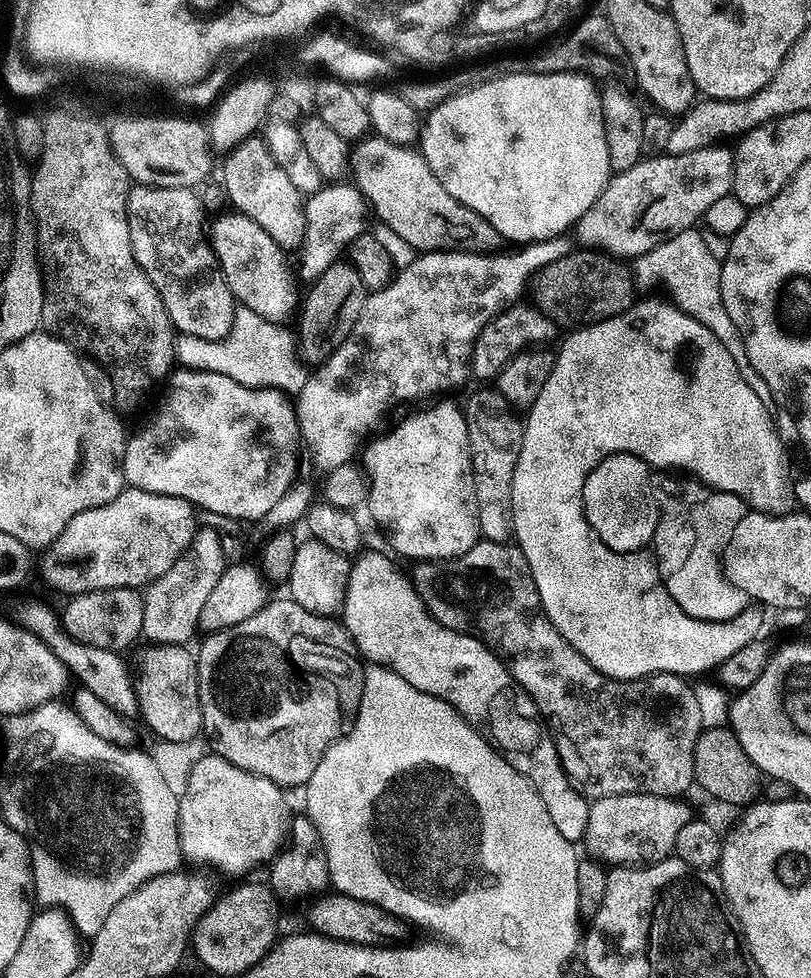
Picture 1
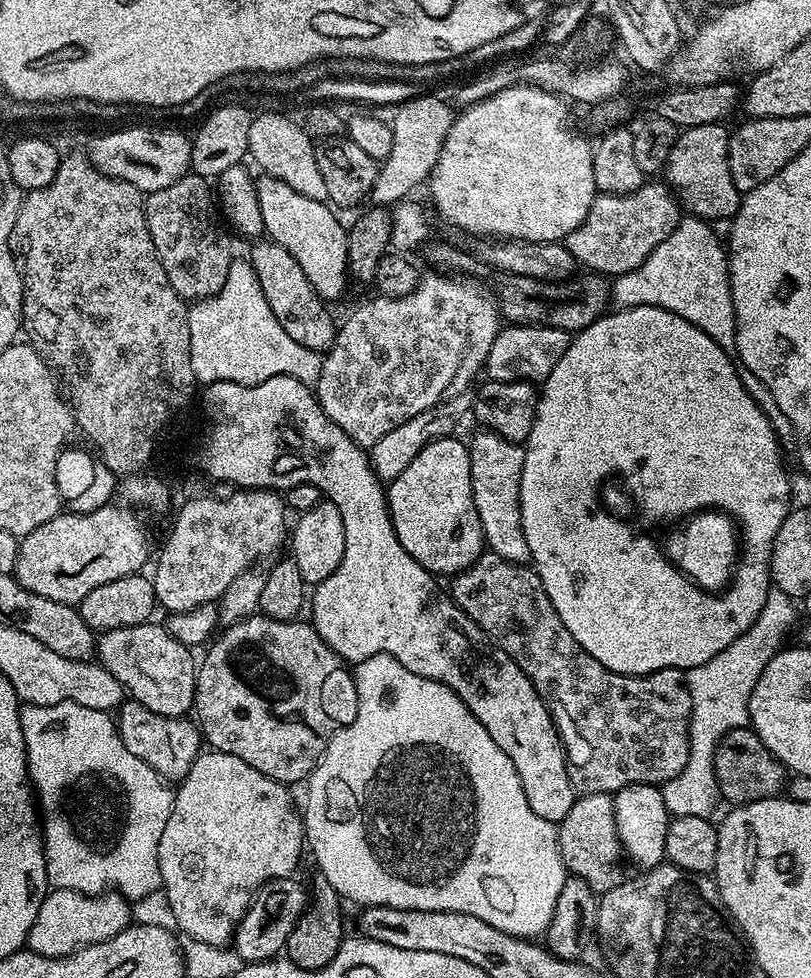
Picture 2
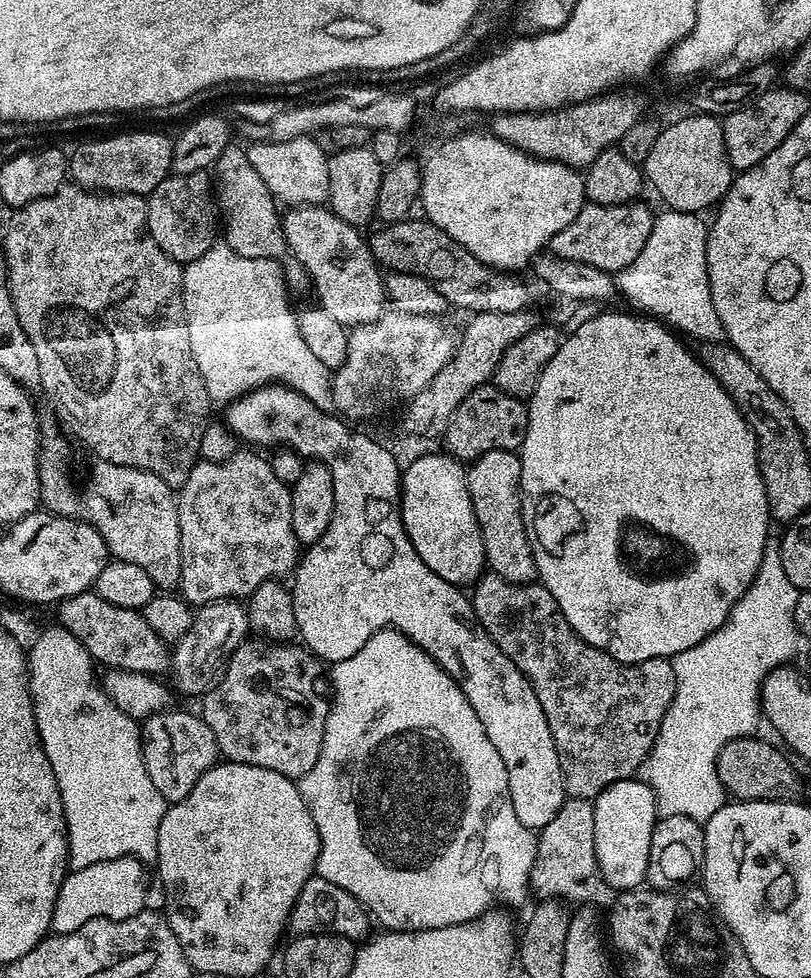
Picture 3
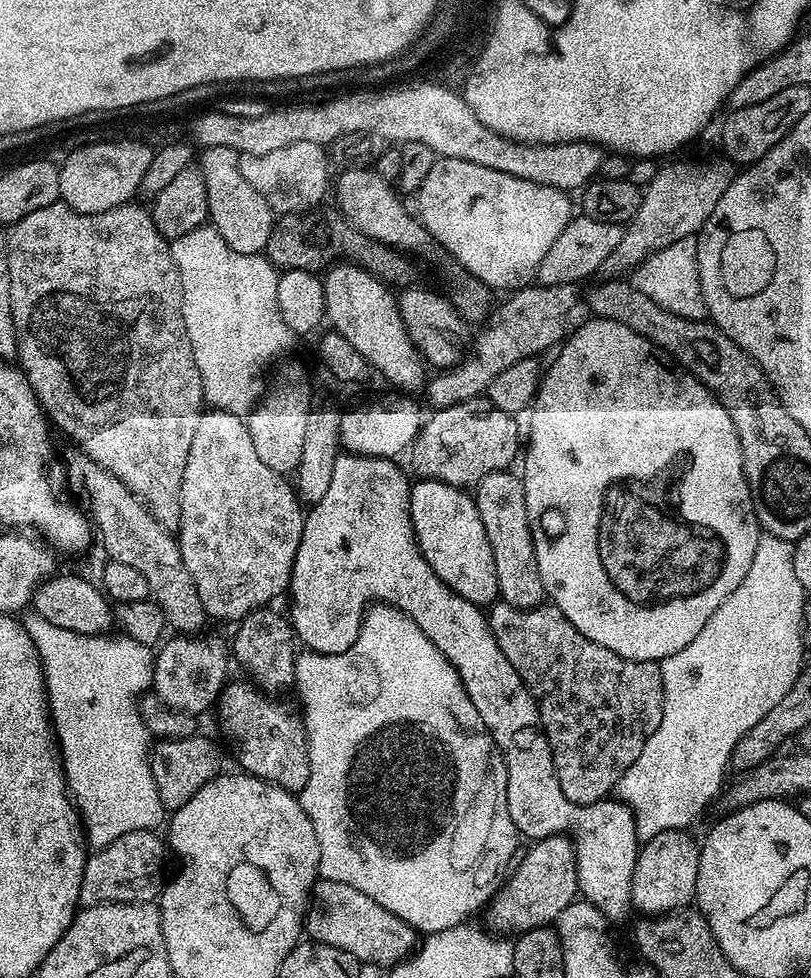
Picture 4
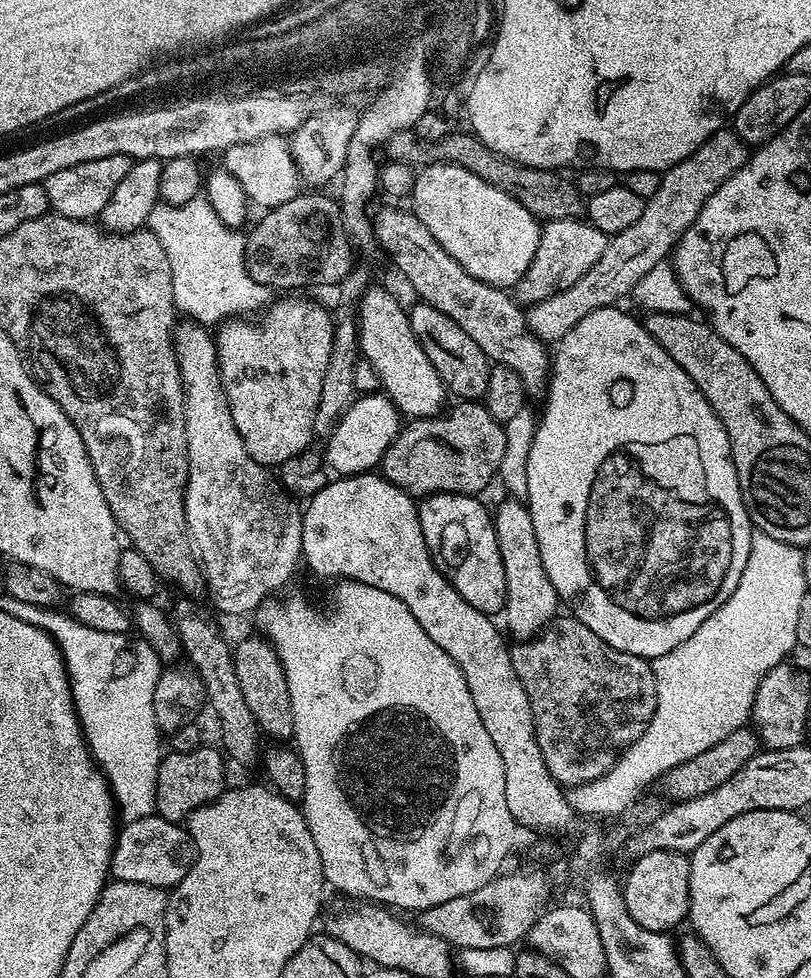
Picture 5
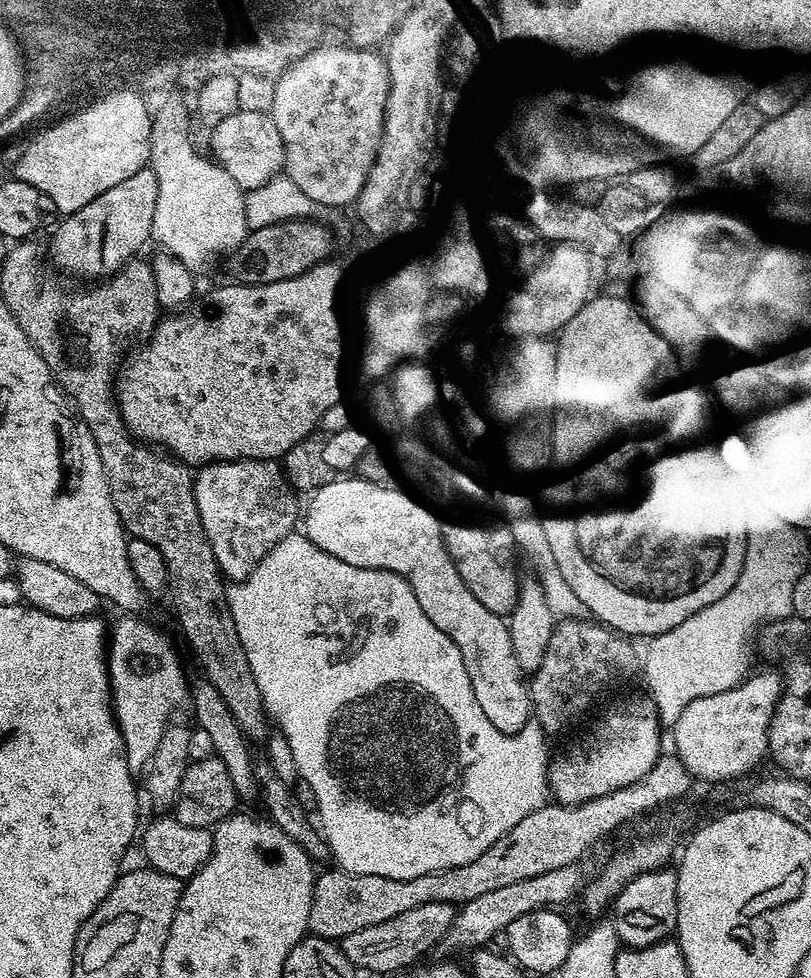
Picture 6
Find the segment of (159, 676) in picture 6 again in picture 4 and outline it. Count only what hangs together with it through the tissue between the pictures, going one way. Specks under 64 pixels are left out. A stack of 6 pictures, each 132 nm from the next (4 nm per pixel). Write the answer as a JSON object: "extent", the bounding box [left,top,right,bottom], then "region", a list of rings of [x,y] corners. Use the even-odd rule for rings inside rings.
{"extent":[22,610,166,850],"region":[[[35,610],[25,611],[22,623],[44,665],[50,719],[71,795],[78,801],[87,843],[99,850],[122,838],[122,834],[159,829],[159,824],[165,823],[166,809],[162,798],[158,798],[152,773],[148,727],[140,717],[141,699],[152,688],[153,649],[123,634],[87,636],[62,630],[62,626],[50,626]]]}

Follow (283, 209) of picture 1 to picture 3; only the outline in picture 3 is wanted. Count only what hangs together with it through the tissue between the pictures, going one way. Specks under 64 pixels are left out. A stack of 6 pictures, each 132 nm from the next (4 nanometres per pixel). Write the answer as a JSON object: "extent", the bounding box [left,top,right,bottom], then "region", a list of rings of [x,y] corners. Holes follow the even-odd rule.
{"extent":[282,206,385,326],"region":[[[300,206],[289,207],[283,213],[282,223],[287,251],[293,252],[297,262],[308,271],[320,299],[317,300],[319,307],[324,308],[326,314],[345,326],[372,324],[384,315],[385,277],[372,257],[365,237],[360,237],[353,225],[337,220],[336,215],[324,206],[312,206],[307,210]],[[331,240],[336,240],[333,248],[328,245]],[[304,244],[308,245],[304,248]]]}

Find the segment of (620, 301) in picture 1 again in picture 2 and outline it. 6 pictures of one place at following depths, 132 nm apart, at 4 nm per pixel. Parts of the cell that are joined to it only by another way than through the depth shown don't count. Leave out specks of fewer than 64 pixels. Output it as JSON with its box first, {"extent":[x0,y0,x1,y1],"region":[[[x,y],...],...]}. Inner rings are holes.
{"extent":[495,271,612,334],"region":[[[585,271],[571,280],[539,280],[522,278],[518,274],[500,274],[495,278],[496,307],[508,324],[541,324],[544,328],[557,328],[575,334],[593,324],[610,308],[612,285],[609,277],[598,272]]]}

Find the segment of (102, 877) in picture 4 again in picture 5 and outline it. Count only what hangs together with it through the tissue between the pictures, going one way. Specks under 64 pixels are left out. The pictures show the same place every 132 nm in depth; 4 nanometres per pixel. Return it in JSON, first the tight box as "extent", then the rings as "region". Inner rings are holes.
{"extent":[112,814,196,890],"region":[[[155,814],[127,821],[123,826],[125,828],[119,829],[112,846],[112,880],[142,882],[146,886],[171,890],[178,882],[182,882],[182,878],[186,878],[190,866],[194,866],[196,861],[196,844],[188,835],[187,827]]]}

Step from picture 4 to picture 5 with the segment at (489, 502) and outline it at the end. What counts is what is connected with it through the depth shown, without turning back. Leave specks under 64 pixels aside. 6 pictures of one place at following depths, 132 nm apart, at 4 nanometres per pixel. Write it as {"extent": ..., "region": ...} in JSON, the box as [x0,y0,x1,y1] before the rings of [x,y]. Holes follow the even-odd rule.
{"extent":[491,498,558,641],"region":[[[504,498],[491,513],[494,534],[498,538],[498,554],[502,554],[502,570],[506,574],[506,598],[502,619],[508,623],[510,631],[516,635],[517,641],[530,640],[537,632],[548,627],[557,615],[558,597],[550,582],[550,574],[546,574],[546,566],[542,566],[542,550],[538,550],[538,538],[534,534],[534,518],[530,518],[527,503],[520,498]]]}

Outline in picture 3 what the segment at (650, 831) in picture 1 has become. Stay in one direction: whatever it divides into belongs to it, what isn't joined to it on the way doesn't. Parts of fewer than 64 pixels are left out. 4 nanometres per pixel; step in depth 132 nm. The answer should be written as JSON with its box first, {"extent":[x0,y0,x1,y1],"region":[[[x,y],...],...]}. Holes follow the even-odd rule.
{"extent":[529,799,606,902],"region":[[[565,799],[564,805],[550,818],[550,822],[539,831],[537,835],[537,848],[535,862],[532,864],[529,887],[539,893],[541,899],[554,899],[561,902],[568,900],[582,900],[578,902],[594,902],[603,892],[606,885],[600,875],[600,867],[596,861],[594,850],[594,804],[591,800]]]}

